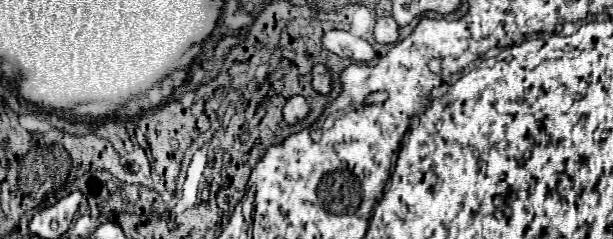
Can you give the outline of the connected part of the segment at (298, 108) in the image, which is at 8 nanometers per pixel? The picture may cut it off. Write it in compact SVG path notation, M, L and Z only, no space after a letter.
M292 96L284 108L282 108L282 116L286 124L296 124L300 120L304 120L308 116L308 102L304 96Z

